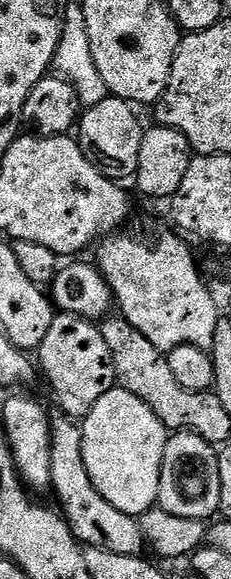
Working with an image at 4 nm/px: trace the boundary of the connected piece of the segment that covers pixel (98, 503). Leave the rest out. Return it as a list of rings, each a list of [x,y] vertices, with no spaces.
[[[61,414],[53,417],[52,423],[52,482],[50,488],[58,499],[57,507],[72,530],[75,540],[86,548],[99,548],[121,556],[137,556],[143,551],[142,525],[135,517],[124,514],[112,506],[92,486],[88,478],[88,466],[84,466],[84,442],[81,427],[71,417]]]

